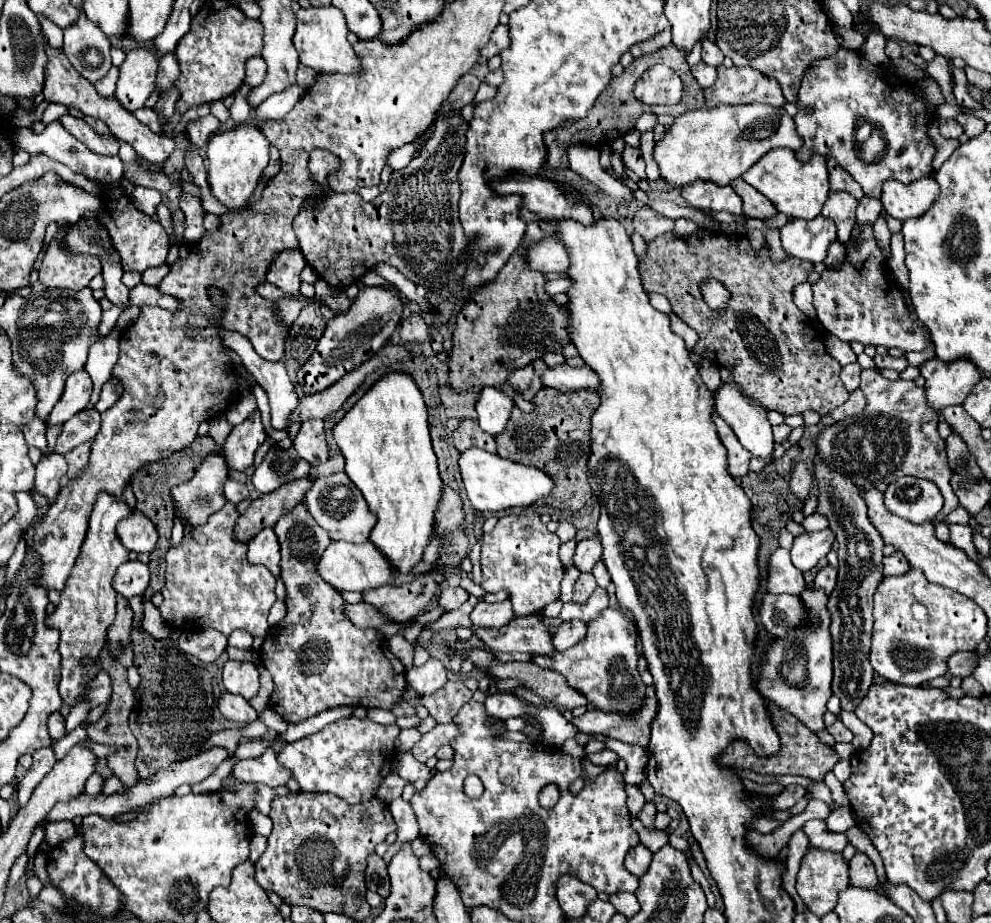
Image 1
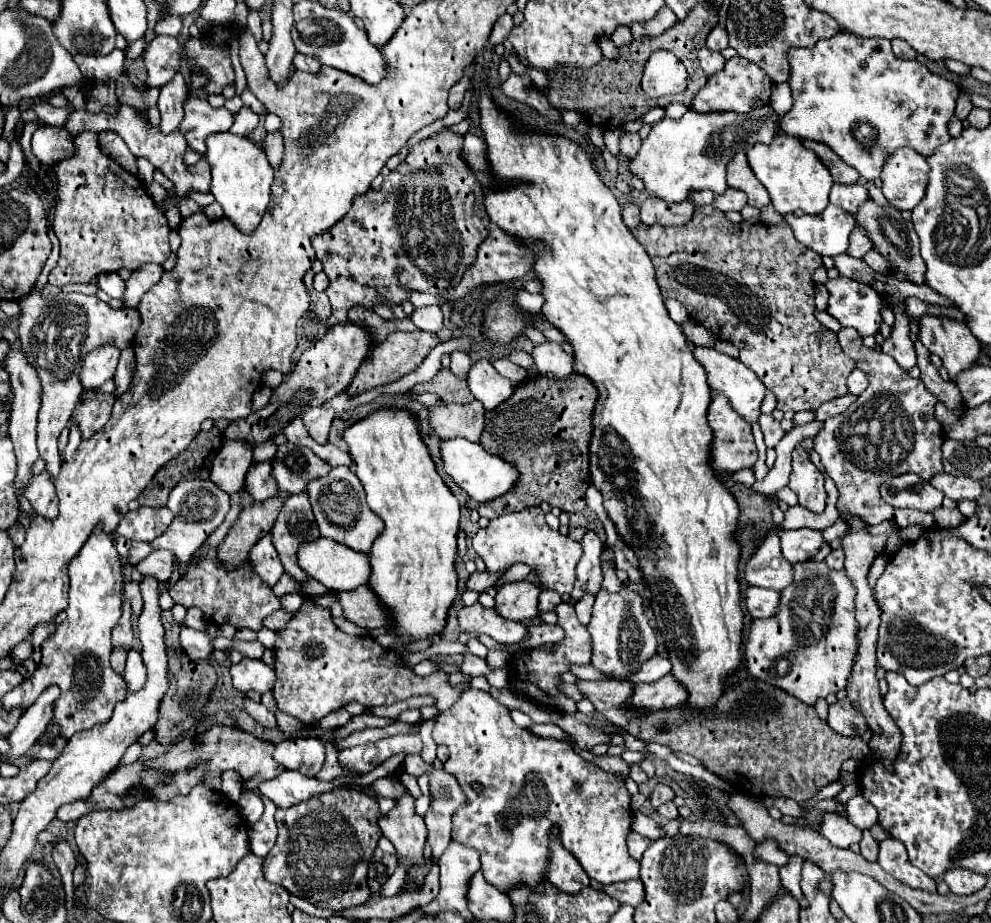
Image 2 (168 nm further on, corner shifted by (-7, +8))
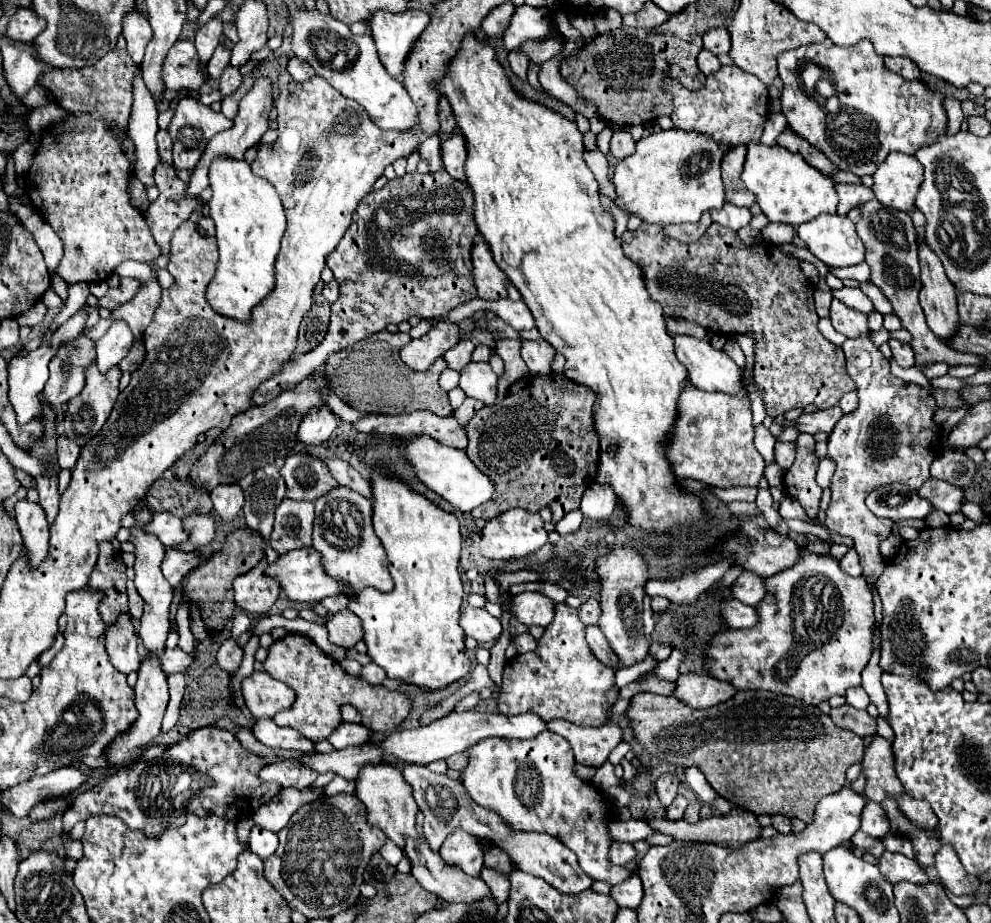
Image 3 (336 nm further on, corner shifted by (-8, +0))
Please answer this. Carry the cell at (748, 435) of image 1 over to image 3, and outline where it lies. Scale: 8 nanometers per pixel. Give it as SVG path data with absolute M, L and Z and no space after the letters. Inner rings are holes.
M673 336L675 340L675 352L679 362L689 370L689 382L707 392L725 392L725 394L737 394L739 398L749 398L749 390L743 384L741 368L721 350L715 350L707 340L697 340L691 336Z

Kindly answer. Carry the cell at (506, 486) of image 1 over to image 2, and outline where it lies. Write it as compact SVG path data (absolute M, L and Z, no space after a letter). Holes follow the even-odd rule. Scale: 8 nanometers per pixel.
M452 438L452 440L440 440L440 456L444 464L444 472L476 502L488 502L490 498L498 498L514 486L518 480L518 470L510 466L508 462L500 460L498 456L488 454L482 450L480 444L474 444L464 438Z

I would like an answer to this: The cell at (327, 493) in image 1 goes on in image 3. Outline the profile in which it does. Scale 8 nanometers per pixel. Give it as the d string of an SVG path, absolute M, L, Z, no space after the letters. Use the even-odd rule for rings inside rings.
M335 486L331 494L325 494L315 502L315 532L313 548L323 556L323 568L331 576L343 580L343 592L347 596L359 594L363 588L373 586L377 590L391 590L393 580L387 570L387 554L373 532L371 502L359 492L347 486Z

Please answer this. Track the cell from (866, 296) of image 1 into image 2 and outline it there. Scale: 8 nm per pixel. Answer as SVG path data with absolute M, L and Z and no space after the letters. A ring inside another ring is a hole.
M840 276L828 280L826 288L830 292L828 314L832 314L842 326L856 328L860 336L878 334L882 324L880 306L884 300L872 286Z

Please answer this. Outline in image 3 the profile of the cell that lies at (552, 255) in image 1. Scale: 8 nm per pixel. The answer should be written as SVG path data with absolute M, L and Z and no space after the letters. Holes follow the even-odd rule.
M479 234L475 236L471 260L473 260L473 280L477 286L477 298L481 300L505 298L509 280L503 272L499 272L499 266L495 264L487 242Z

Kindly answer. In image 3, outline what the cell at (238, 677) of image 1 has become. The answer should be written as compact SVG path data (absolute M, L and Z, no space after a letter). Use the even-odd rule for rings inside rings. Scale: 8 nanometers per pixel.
M257 670L243 680L241 692L247 708L257 720L273 718L277 712L295 702L295 694L287 684L271 678L267 672Z

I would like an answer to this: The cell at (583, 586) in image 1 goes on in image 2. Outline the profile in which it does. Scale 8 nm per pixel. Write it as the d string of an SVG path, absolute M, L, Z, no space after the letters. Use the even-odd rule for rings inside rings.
M586 594L586 600L580 600L580 602L576 602L576 604L574 604L576 614L578 614L578 620L580 620L580 624L584 624L584 626L590 622L592 602L594 602L594 596L592 596L592 594Z

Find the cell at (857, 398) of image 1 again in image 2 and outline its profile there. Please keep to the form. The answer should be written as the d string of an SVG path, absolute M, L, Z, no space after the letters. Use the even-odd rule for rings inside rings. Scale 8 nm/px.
M846 394L846 396L840 396L840 398L832 398L832 400L828 400L828 402L824 402L816 412L814 412L814 416L816 416L816 422L826 422L828 418L832 418L832 416L838 416L838 414L842 414L852 402L856 400L856 396L852 396L852 394Z

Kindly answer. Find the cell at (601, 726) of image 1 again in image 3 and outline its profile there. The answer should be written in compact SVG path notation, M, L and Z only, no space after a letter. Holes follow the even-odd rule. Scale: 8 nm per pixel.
M681 674L675 680L675 690L671 696L679 698L679 702L687 702L687 706L695 708L709 708L719 702L729 700L737 690L715 676L709 674Z

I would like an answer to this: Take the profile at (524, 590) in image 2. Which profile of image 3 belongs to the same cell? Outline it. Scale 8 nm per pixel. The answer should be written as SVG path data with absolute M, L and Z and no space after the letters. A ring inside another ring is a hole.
M521 592L511 596L511 616L525 626L549 626L555 604L539 592Z

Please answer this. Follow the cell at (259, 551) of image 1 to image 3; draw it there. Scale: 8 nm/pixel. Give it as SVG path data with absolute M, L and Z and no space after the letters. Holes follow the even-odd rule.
M263 558L255 568L247 574L241 574L233 582L235 590L235 604L251 614L263 616L273 606L279 596L279 582L265 574L267 560Z

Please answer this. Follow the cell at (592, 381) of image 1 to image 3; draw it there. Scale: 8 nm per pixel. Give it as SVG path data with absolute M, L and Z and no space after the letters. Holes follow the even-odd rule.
M525 340L521 346L521 356L533 376L547 376L551 374L551 364L555 358L555 350L545 342L529 342Z

